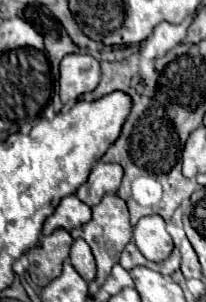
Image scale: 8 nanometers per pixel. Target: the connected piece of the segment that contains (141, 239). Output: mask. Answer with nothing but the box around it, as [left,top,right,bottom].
[134,214,174,262]

